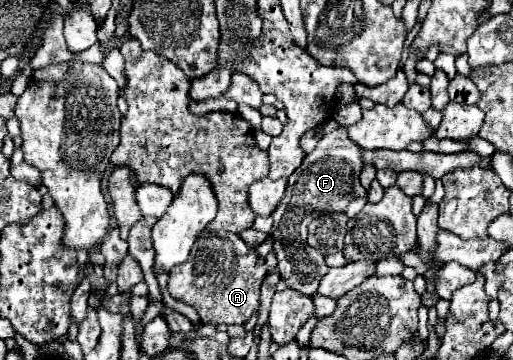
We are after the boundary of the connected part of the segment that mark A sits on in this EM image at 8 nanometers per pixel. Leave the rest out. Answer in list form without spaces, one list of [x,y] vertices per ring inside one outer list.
[[[203,230],[191,248],[189,260],[173,266],[169,272],[167,290],[175,300],[193,306],[203,324],[245,324],[259,308],[259,288],[263,278],[265,264],[257,262],[257,252],[237,234],[213,234]]]

